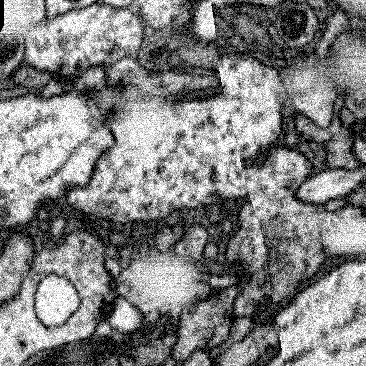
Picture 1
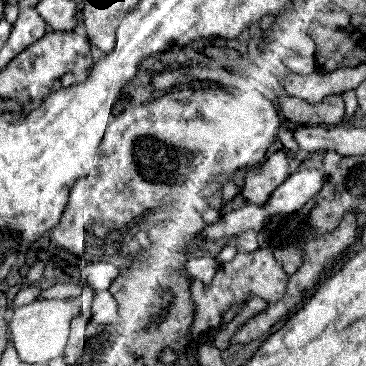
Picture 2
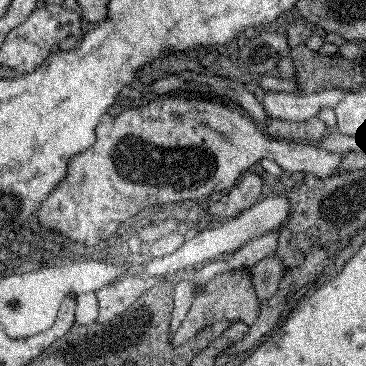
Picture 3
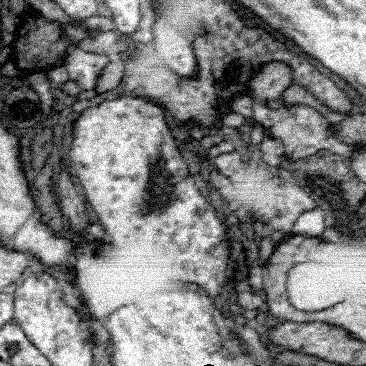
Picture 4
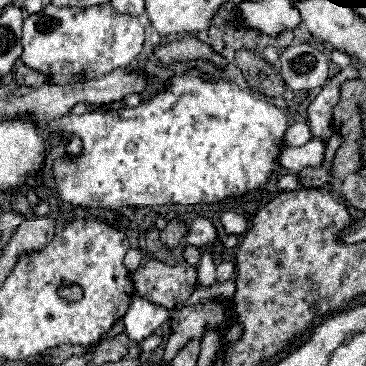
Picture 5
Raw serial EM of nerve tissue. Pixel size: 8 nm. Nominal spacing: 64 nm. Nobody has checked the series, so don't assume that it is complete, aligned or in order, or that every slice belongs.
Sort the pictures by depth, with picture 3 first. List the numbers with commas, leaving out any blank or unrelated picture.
3, 2, 4, 1, 5

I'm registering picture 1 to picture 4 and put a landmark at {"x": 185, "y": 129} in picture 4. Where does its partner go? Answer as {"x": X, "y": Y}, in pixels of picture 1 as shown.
{"x": 242, "y": 215}

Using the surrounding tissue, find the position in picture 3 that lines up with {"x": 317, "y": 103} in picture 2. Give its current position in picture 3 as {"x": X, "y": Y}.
{"x": 294, "y": 124}

